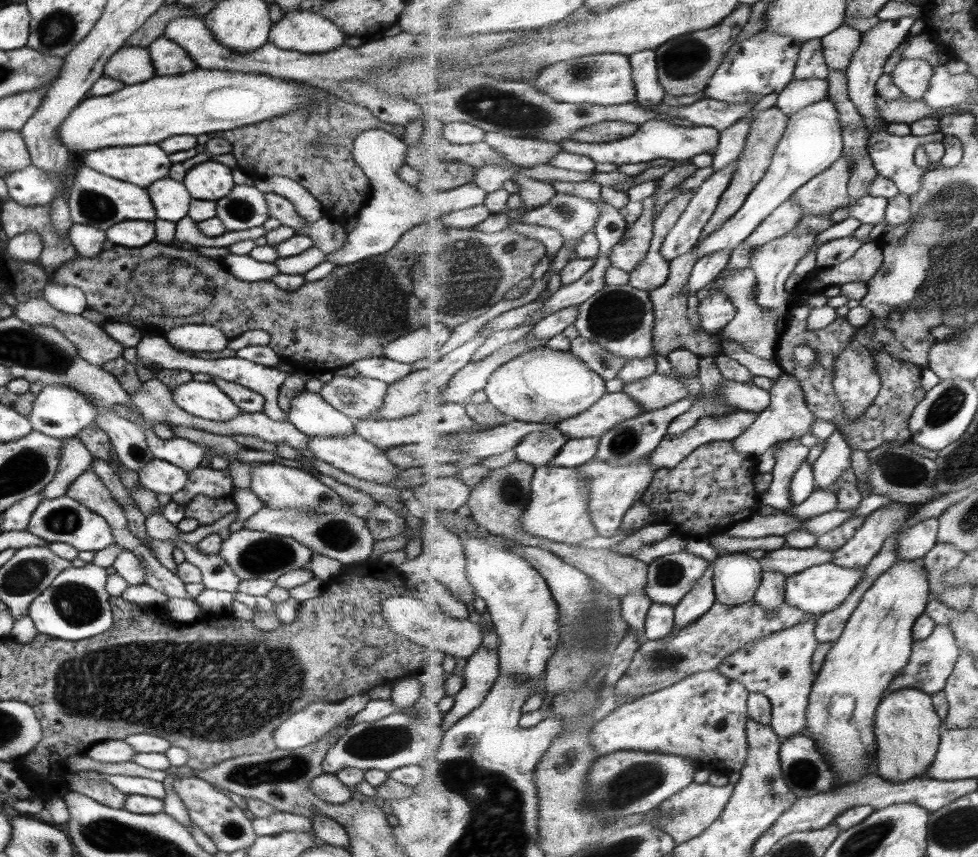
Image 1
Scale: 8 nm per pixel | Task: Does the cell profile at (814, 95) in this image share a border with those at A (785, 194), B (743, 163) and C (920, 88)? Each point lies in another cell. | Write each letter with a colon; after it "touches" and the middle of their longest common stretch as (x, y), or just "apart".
A: touches (809, 104)
B: touches (782, 110)
C: apart

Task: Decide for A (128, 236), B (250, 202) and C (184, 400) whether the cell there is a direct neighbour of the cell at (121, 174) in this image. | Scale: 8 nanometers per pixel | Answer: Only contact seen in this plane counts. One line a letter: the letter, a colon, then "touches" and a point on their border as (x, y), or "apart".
A: apart
B: apart
C: apart

